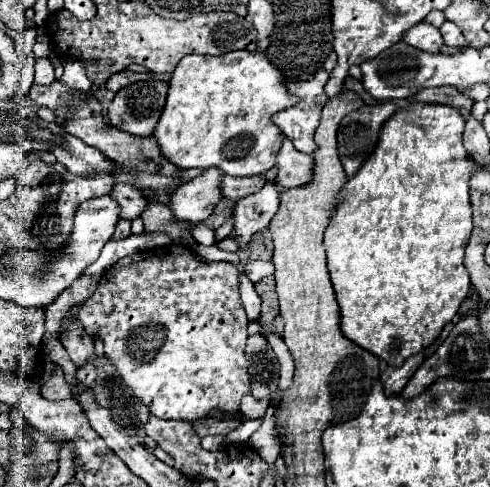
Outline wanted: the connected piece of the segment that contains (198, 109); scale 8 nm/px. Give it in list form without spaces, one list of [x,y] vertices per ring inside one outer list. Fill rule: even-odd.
[[[233,52],[225,56],[185,56],[171,74],[167,102],[153,132],[153,138],[159,144],[161,156],[177,166],[179,170],[187,168],[219,168],[223,174],[245,178],[257,176],[273,168],[273,154],[277,154],[277,142],[281,142],[281,130],[271,122],[271,116],[279,110],[285,110],[297,102],[295,96],[289,96],[281,72],[259,52]]]

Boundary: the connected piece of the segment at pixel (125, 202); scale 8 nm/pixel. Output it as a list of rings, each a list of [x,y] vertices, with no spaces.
[[[115,182],[109,196],[117,202],[119,216],[125,220],[137,218],[147,204],[147,200],[141,198],[141,194],[137,194],[137,190],[133,190],[133,186],[129,186],[127,182]]]

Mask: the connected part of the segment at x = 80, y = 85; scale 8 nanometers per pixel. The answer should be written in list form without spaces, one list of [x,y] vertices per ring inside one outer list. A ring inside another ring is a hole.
[[[75,58],[65,60],[65,72],[61,76],[61,82],[71,88],[77,88],[77,90],[91,90],[91,86],[93,86],[93,82],[85,74],[83,64]]]

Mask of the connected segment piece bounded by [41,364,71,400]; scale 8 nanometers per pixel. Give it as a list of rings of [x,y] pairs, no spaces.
[[[55,364],[53,376],[41,386],[41,394],[43,394],[43,398],[51,398],[51,400],[65,400],[65,398],[71,398],[71,390],[69,390],[69,386],[65,384],[63,368],[61,368],[59,364]]]

